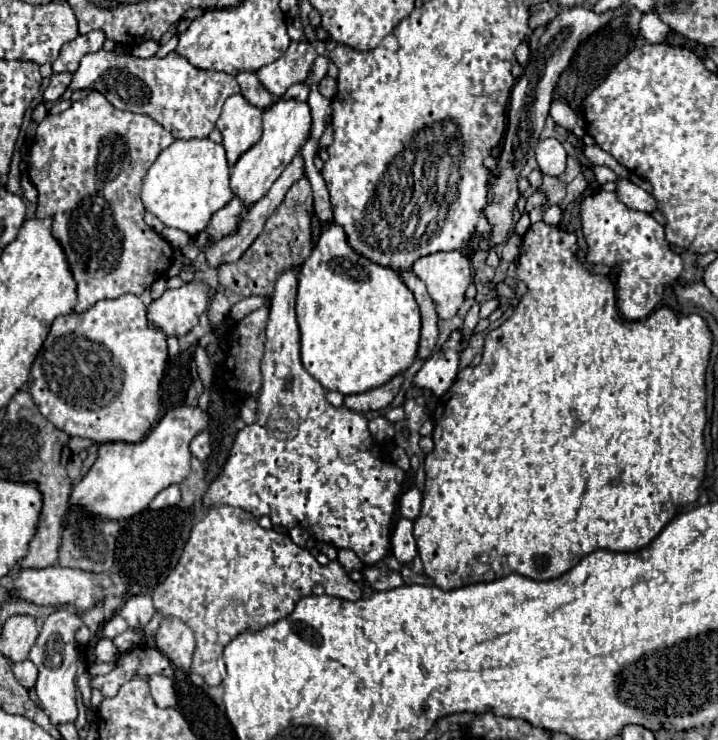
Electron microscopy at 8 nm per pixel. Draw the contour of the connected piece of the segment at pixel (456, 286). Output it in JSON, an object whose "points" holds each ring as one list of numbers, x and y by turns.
{"points":[[458,250,452,252,436,252,424,258,418,258,412,266,412,272,426,284,430,298,436,304,436,312,440,318,452,318,458,308,464,302,464,292,468,284,472,282,472,272,470,272,470,258]]}

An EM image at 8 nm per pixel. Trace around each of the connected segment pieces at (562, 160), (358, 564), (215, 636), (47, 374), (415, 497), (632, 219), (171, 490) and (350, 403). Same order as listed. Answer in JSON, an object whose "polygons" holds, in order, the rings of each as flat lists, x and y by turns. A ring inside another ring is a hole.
{"polygons":[[[556,138,540,140,536,148,536,160,544,174,560,176,566,170,566,150]],[[338,550,338,562,350,572,350,570,362,570,364,562,352,552,352,550]],[[214,506,212,510,208,510,204,520,194,524,176,568,166,576,162,584,156,586,156,590,152,592,152,600,156,612,160,612,164,618,178,618,186,626,190,626,196,638,196,650,190,670,200,674,208,686,218,686,226,678,222,650,232,638,246,630,262,630,264,626,286,618,288,614,292,614,298,600,312,594,328,594,342,600,360,600,362,590,354,580,350,580,348,572,338,562,330,562,326,566,318,564,316,558,308,550,296,546,288,534,264,530,262,526,258,526,258,520,250,512,234,506]],[[134,294,98,300,86,312,58,316,44,340,28,380,28,390,38,410,68,436,104,442,140,442,158,418,160,382,169,362,167,336,146,318,144,302]],[[416,486,402,494,402,498,400,498,400,512,402,512,404,518,416,520,418,514,420,514,420,506,422,506,422,494,420,494,420,490]],[[614,192,586,196,580,204,582,230,588,242,590,264,622,264,618,274,618,310,628,320,642,320,660,304,664,286,676,282,682,272,682,258,670,250,664,228,648,212,624,206]],[[174,484,174,486,164,488,164,490,150,502,150,508,152,508,152,510,160,510,160,508,176,506,178,502,180,502,180,488]],[[394,376,390,382,386,382,378,388,372,388,372,390,362,392,362,394,344,396,344,406,354,410,354,412,362,412,362,414,384,410,394,400,400,386,402,386,402,376]]]}

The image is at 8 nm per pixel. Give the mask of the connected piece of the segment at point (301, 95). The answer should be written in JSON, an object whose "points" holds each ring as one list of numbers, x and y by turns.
{"points":[[292,84,288,90,286,90,286,94,282,94,280,96,280,100,288,100,288,98,296,98,296,100,300,100,300,102,306,102,308,100,308,88,306,88,306,84]]}

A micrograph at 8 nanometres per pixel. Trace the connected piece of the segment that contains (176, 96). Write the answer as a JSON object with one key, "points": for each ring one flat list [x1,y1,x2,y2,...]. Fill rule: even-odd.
{"points":[[98,50,82,58,70,88,94,88,102,92,118,110,146,114,162,124,174,138,182,140,206,138,216,126,224,100,240,92,234,76,226,72,196,68,178,52,170,52,164,58,136,58,132,54,106,50]]}

